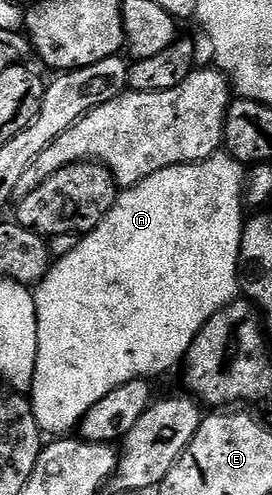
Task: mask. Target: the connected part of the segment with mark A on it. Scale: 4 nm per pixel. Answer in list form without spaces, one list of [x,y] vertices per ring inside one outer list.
[[[219,151],[213,157],[197,161],[191,165],[177,165],[176,167],[168,167],[164,171],[156,171],[156,175],[148,175],[148,179],[144,179],[140,183],[123,188],[118,195],[118,201],[112,207],[112,211],[108,211],[108,215],[104,215],[104,219],[98,226],[88,234],[81,236],[76,247],[72,247],[72,251],[68,251],[68,255],[57,258],[51,264],[50,269],[46,272],[46,276],[37,282],[36,288],[33,290],[34,302],[36,303],[36,319],[38,320],[38,358],[36,359],[36,375],[34,376],[34,386],[28,390],[30,403],[34,407],[36,415],[36,423],[43,434],[46,435],[66,435],[71,431],[77,430],[78,425],[84,419],[84,415],[95,405],[100,403],[100,399],[104,399],[104,395],[108,395],[108,391],[116,391],[116,387],[124,387],[124,383],[132,383],[133,381],[141,381],[143,379],[155,379],[161,373],[166,373],[174,364],[177,366],[179,362],[185,358],[186,353],[192,347],[192,343],[196,339],[196,335],[200,335],[200,331],[204,327],[204,323],[208,323],[208,319],[212,319],[212,315],[216,315],[216,311],[220,311],[225,305],[235,300],[240,293],[240,282],[238,279],[238,256],[240,255],[240,247],[242,246],[242,231],[244,228],[244,216],[242,217],[242,209],[244,210],[244,190],[246,188],[247,170],[240,164],[237,159],[231,157],[225,151]]]

